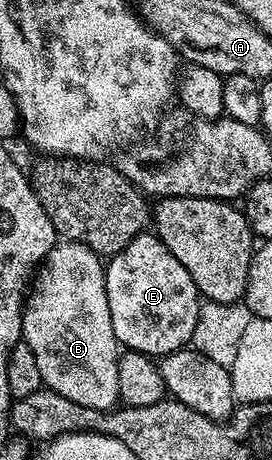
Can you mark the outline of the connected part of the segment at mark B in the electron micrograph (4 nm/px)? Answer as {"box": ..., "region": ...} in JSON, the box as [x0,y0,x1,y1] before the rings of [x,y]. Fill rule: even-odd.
{"box":[21,240,119,410],"region":[[[62,240],[53,246],[52,251],[46,255],[41,262],[35,276],[31,281],[31,288],[25,298],[25,307],[21,310],[21,336],[23,343],[31,347],[31,352],[35,355],[35,364],[39,367],[39,375],[44,388],[54,389],[59,395],[71,399],[71,403],[79,403],[83,407],[95,407],[96,409],[111,410],[119,401],[119,346],[115,327],[111,327],[111,307],[107,307],[107,287],[105,286],[105,265],[102,258],[98,257],[95,251],[91,251],[85,245],[80,245],[74,241]]]}

